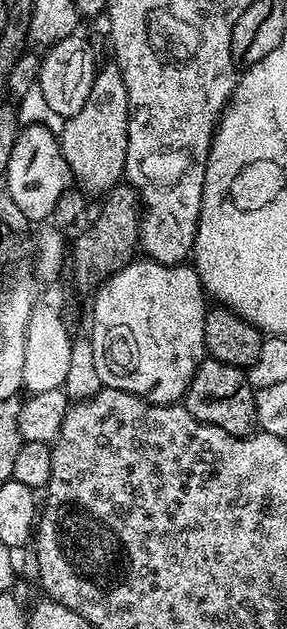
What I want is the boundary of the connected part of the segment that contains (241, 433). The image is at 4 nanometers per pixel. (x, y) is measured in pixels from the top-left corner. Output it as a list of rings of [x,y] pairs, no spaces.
[[[206,356],[198,363],[196,372],[188,384],[184,405],[188,412],[192,412],[192,416],[196,416],[196,420],[212,424],[216,428],[224,428],[224,432],[237,438],[245,438],[255,429],[257,423],[255,391],[243,367],[221,363],[220,360]]]

